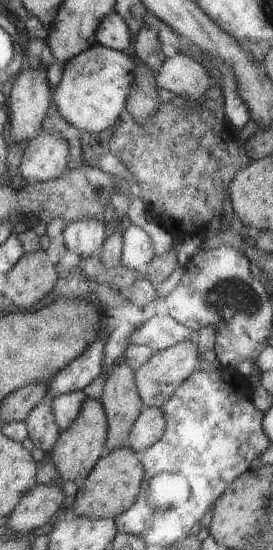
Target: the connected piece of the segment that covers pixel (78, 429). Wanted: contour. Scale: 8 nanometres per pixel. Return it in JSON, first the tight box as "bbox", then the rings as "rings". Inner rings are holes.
{"bbox":[48,398,108,482],"rings":[[[86,398],[82,408],[80,408],[80,414],[76,416],[76,420],[72,422],[69,429],[61,432],[55,446],[48,455],[56,465],[59,478],[63,482],[84,480],[88,472],[94,467],[94,464],[104,455],[105,440],[108,432],[107,426],[106,411],[102,406],[102,402],[94,398]]]}

